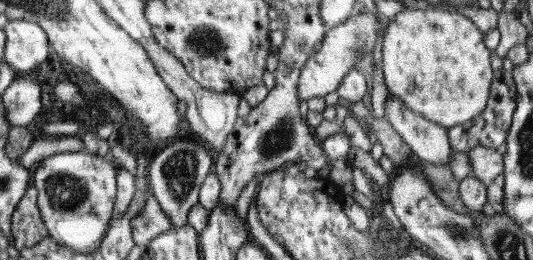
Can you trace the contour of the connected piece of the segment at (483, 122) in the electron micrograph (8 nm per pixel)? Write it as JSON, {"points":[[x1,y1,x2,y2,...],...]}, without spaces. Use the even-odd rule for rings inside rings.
{"points":[[504,68,494,70,494,76,496,76,496,84,492,84,492,100,488,100,488,108,484,109,484,116,448,129,449,142,455,151,468,153,474,147,497,149,507,142,513,113,516,109,517,88,513,74]]}

